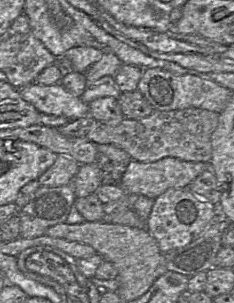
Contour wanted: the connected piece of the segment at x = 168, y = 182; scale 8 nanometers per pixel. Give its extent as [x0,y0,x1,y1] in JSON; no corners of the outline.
[120,157,210,199]

